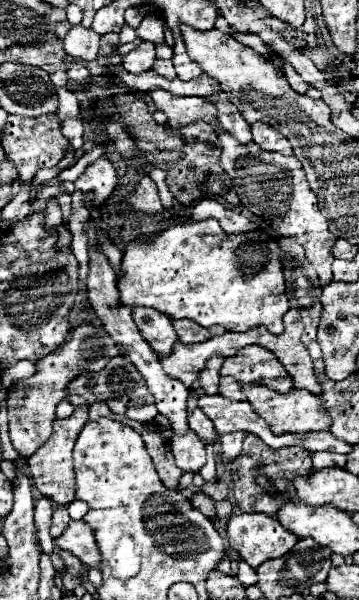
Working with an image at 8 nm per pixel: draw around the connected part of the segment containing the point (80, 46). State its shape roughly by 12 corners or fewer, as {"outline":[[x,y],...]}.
{"outline":[[74,26],[64,38],[66,54],[96,60],[100,36]]}

